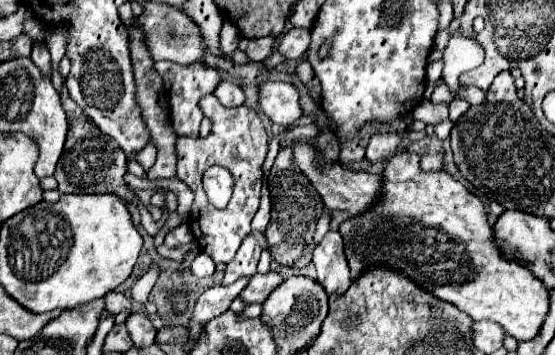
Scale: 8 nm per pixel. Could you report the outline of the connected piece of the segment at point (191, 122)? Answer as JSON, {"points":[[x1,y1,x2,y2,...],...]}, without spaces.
{"points":[[155,62,155,70,163,78,164,91,169,96,170,122,173,124,173,130,183,136,197,138,199,136,199,124,203,116,197,116,199,100,215,90,215,86,221,82,219,72,215,68,209,68,205,64,193,62,191,66,179,66,173,62]]}

